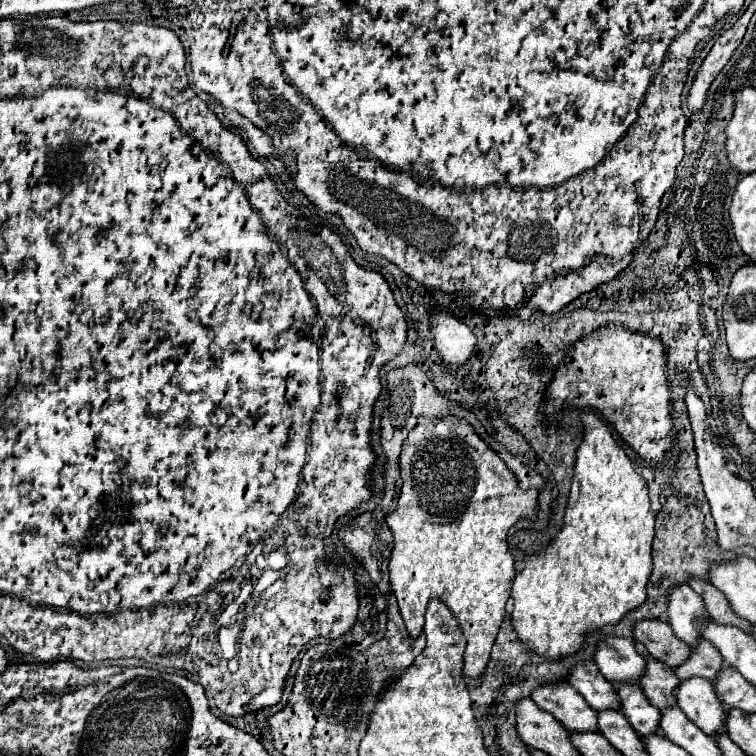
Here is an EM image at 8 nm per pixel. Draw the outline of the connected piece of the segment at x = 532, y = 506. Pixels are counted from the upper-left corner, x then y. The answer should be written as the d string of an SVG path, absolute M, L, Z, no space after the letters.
M448 416L448 418L442 418L442 420L430 420L430 418L422 418L416 426L416 430L412 430L412 434L408 436L408 440L404 442L402 446L402 454L400 454L400 474L402 474L402 490L400 490L400 496L398 496L398 508L386 518L392 534L394 534L394 550L392 550L392 558L390 558L390 584L392 584L392 590L398 598L398 606L400 606L400 614L406 622L406 628L408 628L408 634L412 638L418 638L424 630L424 612L426 612L426 604L430 602L430 598L438 598L442 600L450 610L452 614L458 618L466 638L468 638L468 646L466 646L466 652L464 652L464 676L468 678L480 678L484 674L484 668L490 660L490 652L492 652L492 646L496 642L496 636L498 636L498 630L504 622L504 614L506 614L506 602L508 602L508 596L510 596L510 580L516 576L516 566L514 566L514 556L512 556L512 550L508 546L508 530L518 522L518 520L524 520L524 518L534 518L536 516L536 510L538 510L538 492L536 490L526 490L522 492L520 488L516 488L516 476L504 466L504 462L500 460L500 456L488 446L484 444L478 434L472 430L472 426L468 426L468 422L456 418L456 416Z

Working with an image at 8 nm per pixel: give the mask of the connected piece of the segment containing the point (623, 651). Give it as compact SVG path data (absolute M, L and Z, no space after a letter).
M604 636L596 650L596 664L602 676L614 684L638 684L646 670L646 658L642 658L632 638Z

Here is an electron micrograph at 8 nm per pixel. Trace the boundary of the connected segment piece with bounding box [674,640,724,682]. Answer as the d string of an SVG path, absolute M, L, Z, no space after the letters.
M700 640L700 644L692 650L692 658L684 666L678 666L674 672L680 680L690 680L694 676L700 676L710 682L716 682L716 676L722 670L722 666L724 660L720 652L708 640Z

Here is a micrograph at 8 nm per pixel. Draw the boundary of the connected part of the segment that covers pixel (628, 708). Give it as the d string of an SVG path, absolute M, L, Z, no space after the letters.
M616 686L622 700L622 712L640 736L650 736L658 732L660 710L654 708L640 686Z

